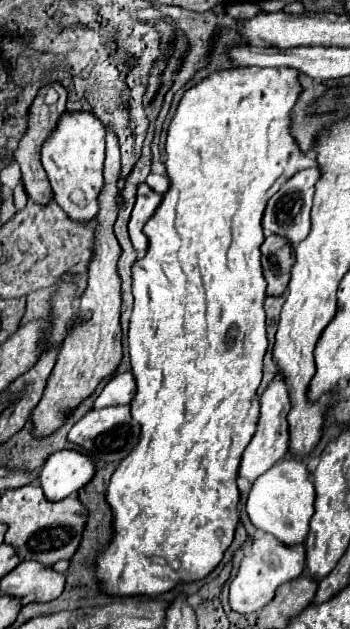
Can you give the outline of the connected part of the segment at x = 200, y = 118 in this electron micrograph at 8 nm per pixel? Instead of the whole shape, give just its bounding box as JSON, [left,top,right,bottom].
[96,68,318,596]

